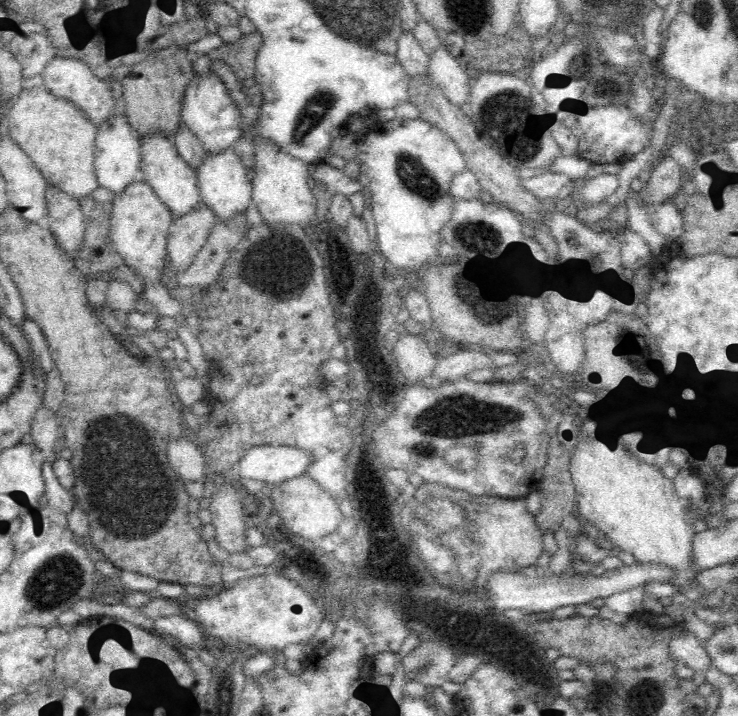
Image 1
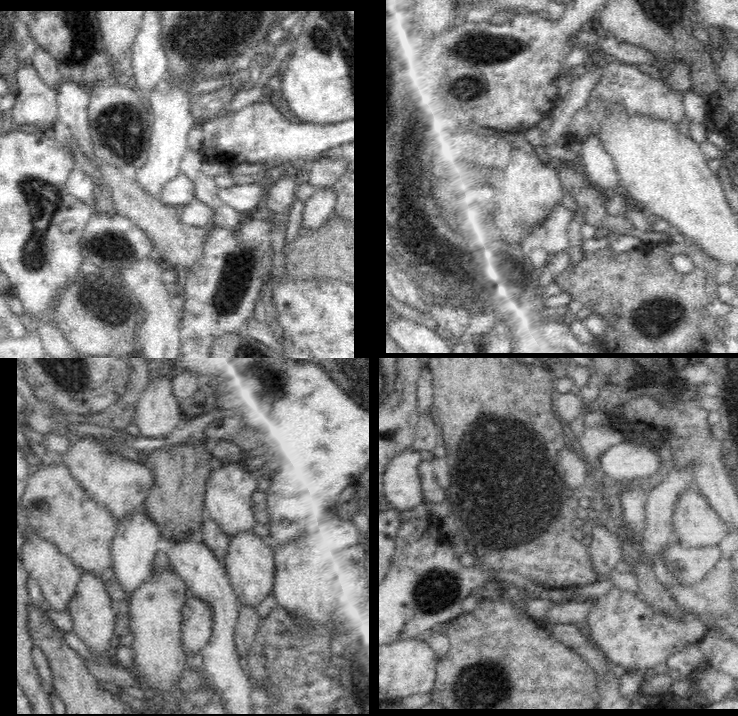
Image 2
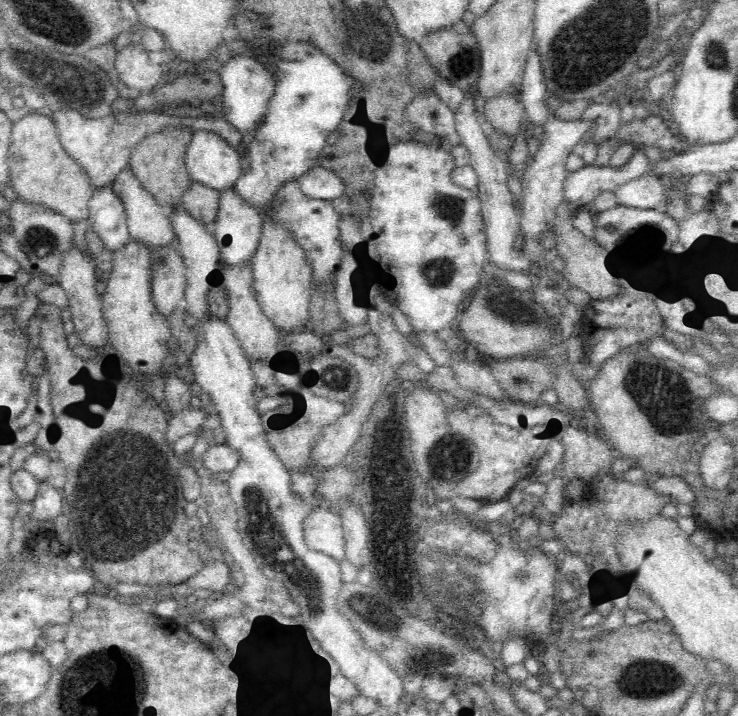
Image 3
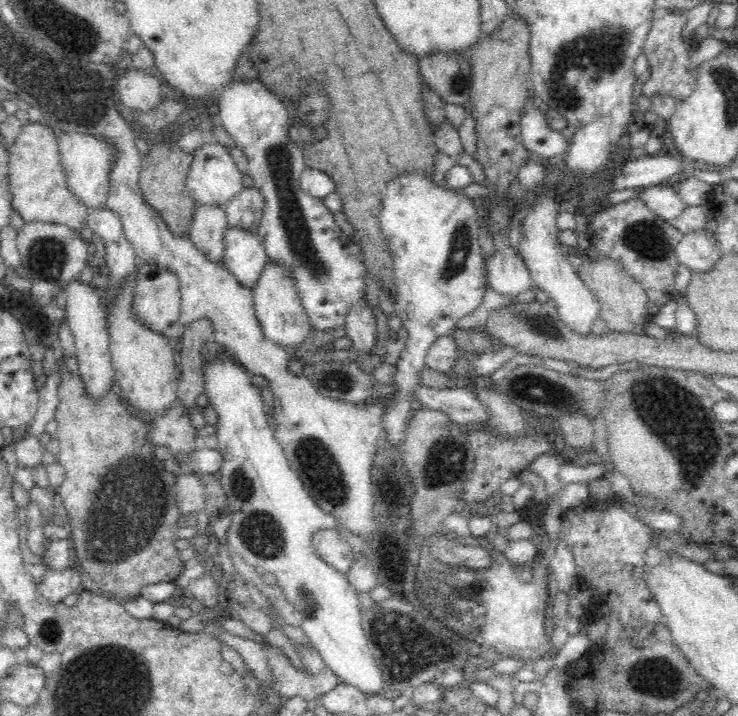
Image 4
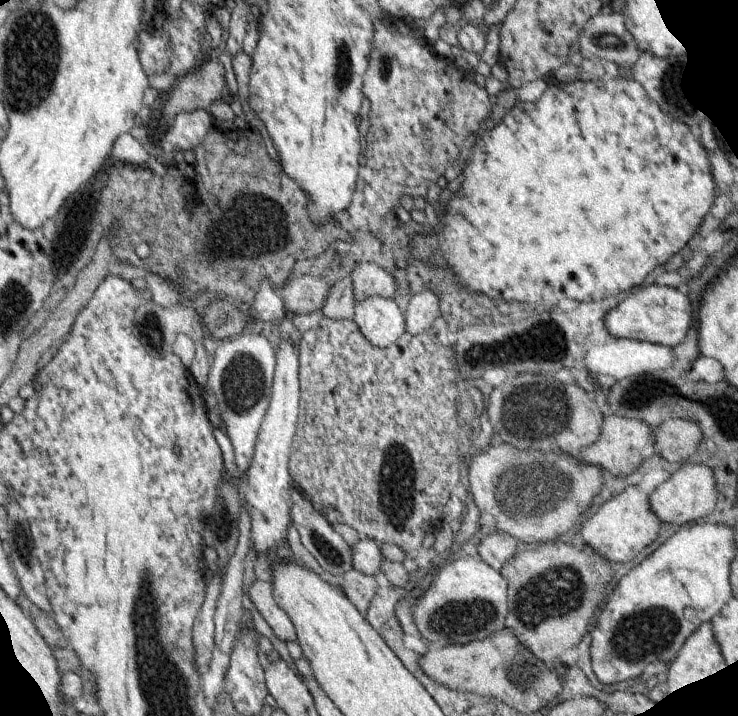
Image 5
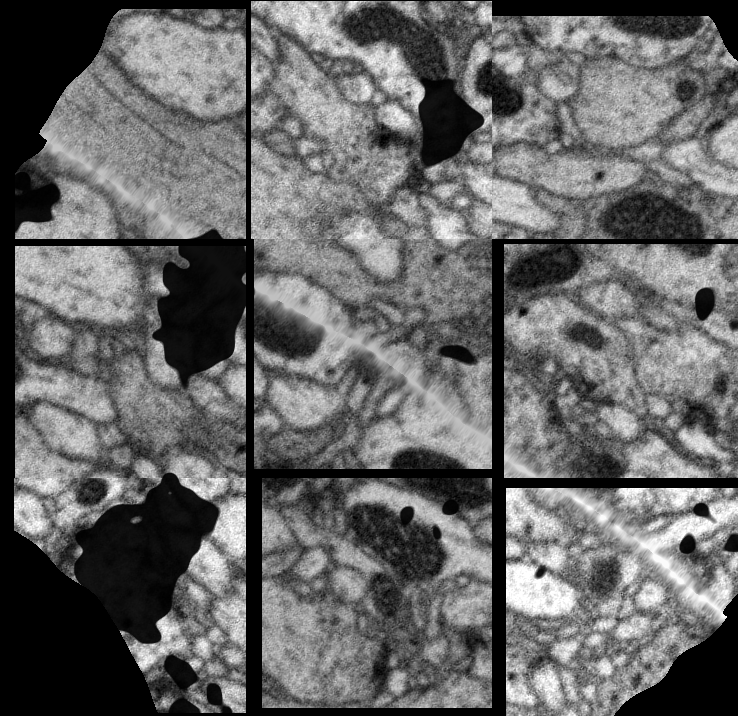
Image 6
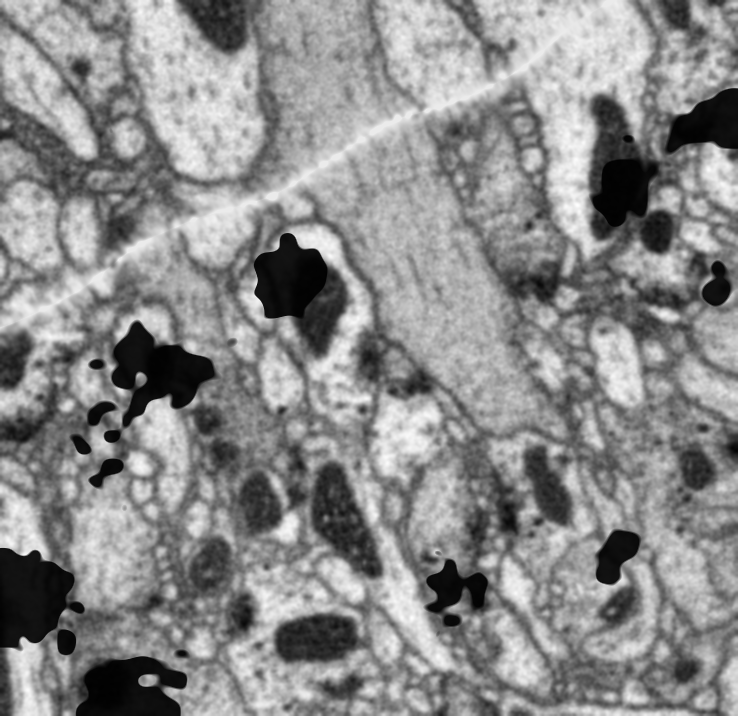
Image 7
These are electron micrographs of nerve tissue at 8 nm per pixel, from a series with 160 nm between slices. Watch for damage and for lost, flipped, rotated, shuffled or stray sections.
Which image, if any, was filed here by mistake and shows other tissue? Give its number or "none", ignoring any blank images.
5

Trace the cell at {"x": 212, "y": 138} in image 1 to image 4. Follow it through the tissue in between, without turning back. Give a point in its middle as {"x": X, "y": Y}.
{"x": 213, "y": 180}

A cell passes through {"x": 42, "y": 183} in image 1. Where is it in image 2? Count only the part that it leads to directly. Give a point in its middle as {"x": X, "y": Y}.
{"x": 58, "y": 578}

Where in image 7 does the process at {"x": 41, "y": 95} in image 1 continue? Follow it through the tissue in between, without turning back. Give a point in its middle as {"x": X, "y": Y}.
{"x": 27, "y": 220}

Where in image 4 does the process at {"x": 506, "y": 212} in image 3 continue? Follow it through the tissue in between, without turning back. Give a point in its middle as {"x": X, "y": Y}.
{"x": 507, "y": 274}

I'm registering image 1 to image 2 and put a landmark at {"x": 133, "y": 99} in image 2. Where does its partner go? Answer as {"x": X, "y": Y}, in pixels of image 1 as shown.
{"x": 521, "y": 95}

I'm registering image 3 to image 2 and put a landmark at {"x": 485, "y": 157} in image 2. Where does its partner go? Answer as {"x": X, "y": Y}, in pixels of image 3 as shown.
{"x": 472, "y": 527}

